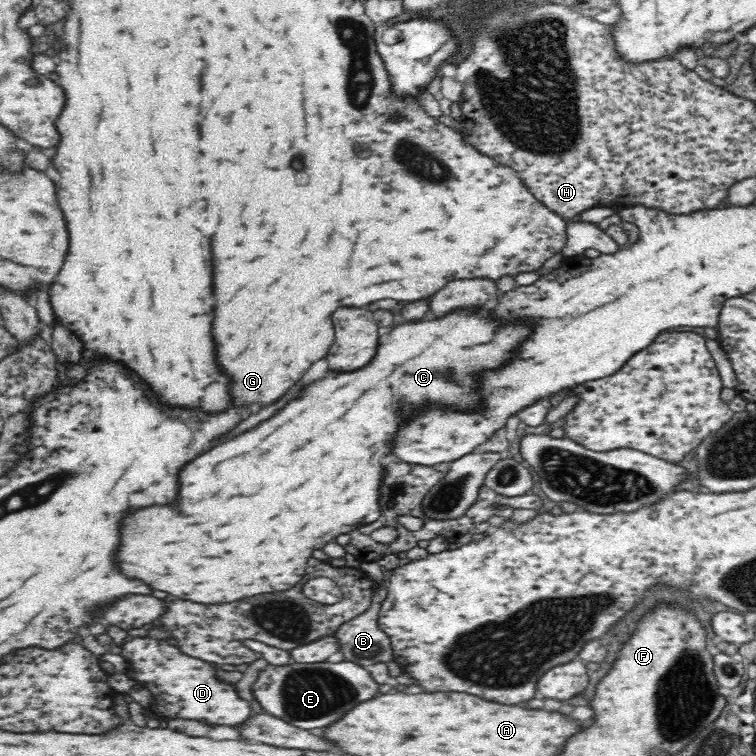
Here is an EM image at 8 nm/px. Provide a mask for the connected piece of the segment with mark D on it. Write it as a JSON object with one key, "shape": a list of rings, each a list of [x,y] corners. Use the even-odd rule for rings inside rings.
{"shape":[[[134,637],[131,641],[121,645],[120,655],[125,658],[127,675],[134,679],[137,686],[148,689],[155,698],[160,698],[156,704],[162,706],[158,708],[164,718],[190,718],[190,720],[198,720],[204,724],[226,724],[226,726],[236,726],[242,724],[250,718],[250,704],[246,700],[242,700],[234,686],[224,683],[217,676],[218,666],[209,662],[204,662],[198,658],[190,658],[186,654],[182,654],[176,646],[168,646],[168,644],[160,644],[158,640],[152,640],[150,637]]]}

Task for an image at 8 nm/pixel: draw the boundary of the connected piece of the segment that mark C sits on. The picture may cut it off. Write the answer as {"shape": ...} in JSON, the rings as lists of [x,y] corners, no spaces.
{"shape":[[[454,310],[452,314],[446,314],[444,318],[436,320],[420,320],[420,322],[408,322],[402,326],[396,326],[392,332],[382,334],[378,342],[378,352],[372,362],[352,374],[336,374],[332,370],[326,372],[324,378],[314,380],[302,390],[302,398],[292,402],[290,406],[284,406],[276,416],[270,420],[264,420],[260,426],[254,430],[240,434],[210,452],[198,456],[192,460],[184,470],[180,472],[180,500],[178,504],[172,506],[150,506],[144,510],[132,512],[124,520],[122,528],[122,546],[118,552],[118,566],[128,578],[138,578],[150,584],[154,590],[164,590],[176,598],[200,602],[200,604],[220,604],[220,602],[234,602],[240,598],[256,596],[256,594],[268,594],[268,592],[280,592],[296,586],[304,574],[304,566],[308,558],[312,556],[314,550],[322,550],[324,544],[334,540],[340,534],[348,534],[350,530],[356,530],[359,526],[364,526],[378,520],[381,515],[381,508],[378,506],[380,498],[380,484],[384,480],[384,464],[380,462],[386,458],[392,450],[392,442],[396,438],[400,422],[410,420],[410,416],[416,416],[418,410],[424,408],[424,404],[444,404],[452,410],[464,410],[464,412],[474,412],[480,408],[480,396],[476,396],[478,388],[478,378],[486,370],[496,370],[504,366],[506,362],[512,362],[516,356],[516,348],[532,334],[530,320],[524,322],[508,322],[502,324],[500,320],[492,320],[488,314],[482,314],[482,310]]]}

